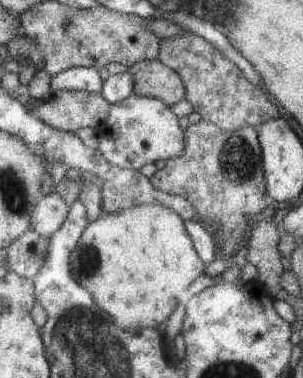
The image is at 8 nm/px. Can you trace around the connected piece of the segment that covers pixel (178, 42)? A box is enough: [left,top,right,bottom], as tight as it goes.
[160,32,277,131]

